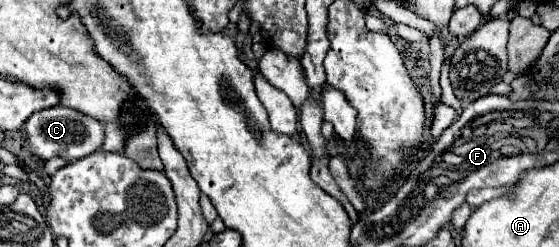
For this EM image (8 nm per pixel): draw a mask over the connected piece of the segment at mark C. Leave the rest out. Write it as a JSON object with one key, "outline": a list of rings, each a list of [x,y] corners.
{"outline":[[[53,106],[35,112],[23,126],[21,134],[25,136],[25,142],[29,150],[39,158],[39,160],[49,160],[53,156],[59,156],[63,160],[79,160],[83,156],[89,156],[95,152],[105,136],[103,124],[65,106]]]}

